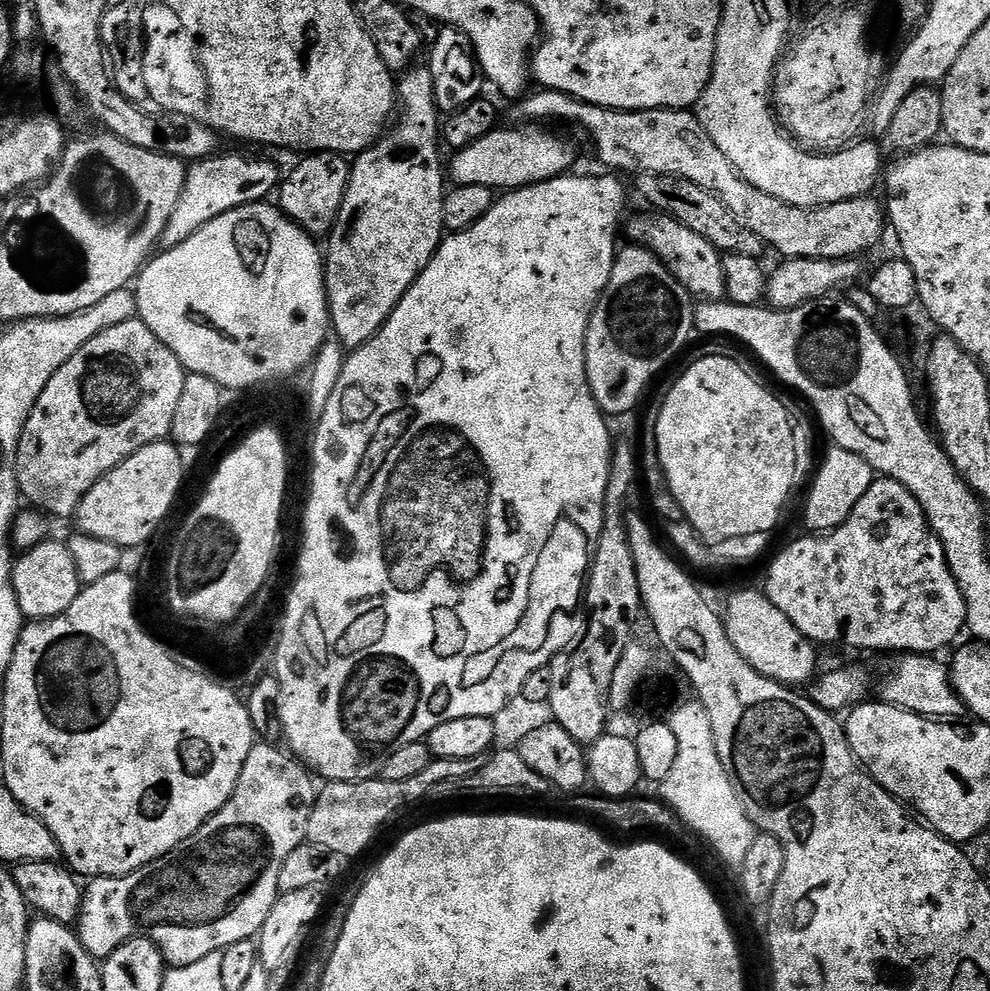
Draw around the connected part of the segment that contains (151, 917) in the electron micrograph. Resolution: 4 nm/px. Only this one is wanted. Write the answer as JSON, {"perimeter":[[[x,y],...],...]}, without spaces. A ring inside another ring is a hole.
{"perimeter":[[[272,742],[252,745],[250,758],[246,758],[238,786],[226,806],[173,852],[137,872],[125,876],[98,876],[87,881],[78,935],[82,946],[97,962],[107,960],[118,946],[133,939],[139,928],[148,928],[147,939],[160,947],[165,965],[174,968],[190,966],[190,962],[199,962],[206,954],[223,952],[234,946],[234,942],[259,937],[260,927],[266,922],[277,896],[281,895],[278,873],[282,870],[282,862],[308,840],[308,823],[318,795],[313,773],[283,747],[276,747],[280,746]]]}

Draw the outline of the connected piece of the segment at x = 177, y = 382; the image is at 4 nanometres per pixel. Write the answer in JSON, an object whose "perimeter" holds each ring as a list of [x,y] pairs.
{"perimeter":[[[139,318],[127,320],[118,326],[110,326],[106,330],[102,330],[102,334],[90,338],[90,342],[86,342],[86,346],[82,346],[82,350],[78,350],[78,354],[74,354],[74,358],[70,358],[70,362],[66,362],[61,366],[58,374],[54,374],[54,378],[50,378],[46,390],[42,390],[42,398],[38,398],[38,402],[26,422],[26,430],[22,434],[22,442],[18,442],[18,450],[16,451],[16,473],[18,474],[18,482],[20,483],[21,497],[27,503],[29,500],[32,503],[29,505],[33,509],[39,510],[49,517],[75,517],[82,498],[86,498],[88,491],[103,476],[110,474],[110,470],[114,470],[119,464],[126,462],[126,458],[130,458],[138,450],[142,450],[151,444],[161,443],[171,433],[174,413],[177,410],[178,402],[182,395],[182,382],[184,381],[185,375],[186,369],[181,364],[180,359]]]}

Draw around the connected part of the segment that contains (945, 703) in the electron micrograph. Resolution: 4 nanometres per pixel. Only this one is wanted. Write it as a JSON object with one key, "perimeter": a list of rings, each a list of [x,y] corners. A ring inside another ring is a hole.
{"perimeter":[[[904,654],[892,668],[888,680],[880,688],[879,699],[895,708],[926,716],[929,720],[941,722],[959,721],[960,715],[965,715],[964,703],[956,693],[956,687],[950,679],[950,668],[947,663],[939,664],[932,654]]]}

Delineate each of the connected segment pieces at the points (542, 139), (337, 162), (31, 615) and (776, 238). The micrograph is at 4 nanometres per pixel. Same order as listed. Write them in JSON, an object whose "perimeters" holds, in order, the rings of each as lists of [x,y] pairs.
{"perimeters":[[[[520,126],[524,128],[504,128],[501,127],[495,132],[486,134],[486,138],[480,138],[474,142],[474,146],[466,146],[455,153],[452,165],[447,165],[446,172],[451,183],[457,188],[462,186],[486,186],[493,190],[515,190],[518,188],[528,188],[531,184],[541,184],[547,180],[553,180],[565,175],[568,168],[576,160],[576,148],[572,144],[567,144],[560,136],[555,136],[552,132],[547,132],[544,126]]],[[[312,154],[301,160],[304,161],[289,176],[287,173],[279,185],[278,207],[309,236],[324,238],[332,231],[336,216],[344,201],[344,195],[348,189],[350,164],[340,154]]],[[[49,538],[43,544],[27,549],[24,556],[12,565],[12,585],[18,598],[18,606],[29,621],[49,620],[74,606],[81,590],[78,566],[70,554],[67,543],[60,544],[55,538]]],[[[536,90],[532,97],[521,99],[520,116],[524,122],[548,122],[544,120],[557,120],[560,124],[573,124],[581,128],[592,139],[592,148],[596,156],[605,164],[605,169],[621,168],[631,174],[651,174],[653,176],[680,176],[684,180],[694,182],[694,186],[702,186],[702,190],[710,190],[726,205],[726,210],[746,226],[746,230],[758,234],[758,238],[769,249],[781,252],[781,257],[790,260],[851,260],[863,257],[863,252],[868,252],[884,236],[886,232],[886,212],[871,195],[860,196],[856,200],[843,200],[833,204],[824,204],[820,208],[803,208],[790,206],[774,194],[766,194],[758,190],[758,186],[750,186],[734,170],[734,166],[714,146],[714,142],[700,125],[700,119],[695,111],[681,110],[678,108],[655,108],[654,110],[634,110],[633,112],[620,112],[617,108],[603,108],[575,100],[561,92]]]]}

